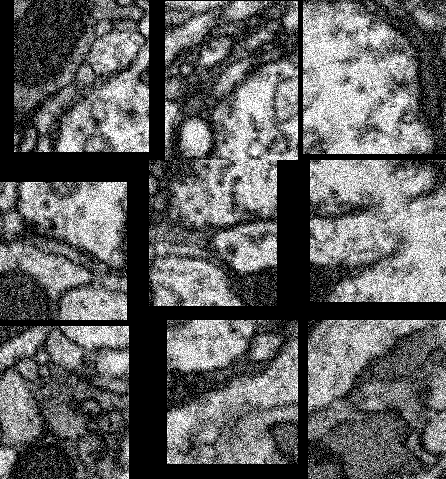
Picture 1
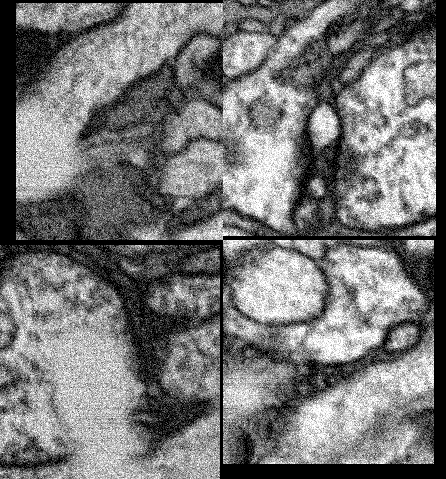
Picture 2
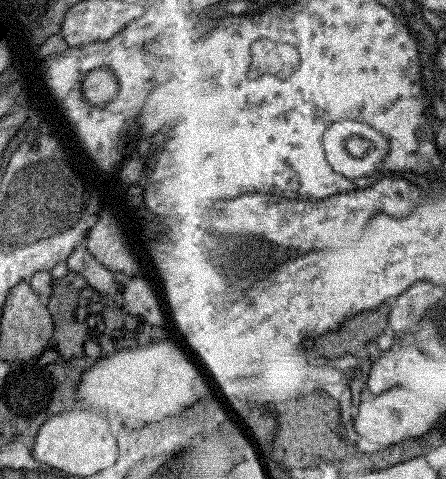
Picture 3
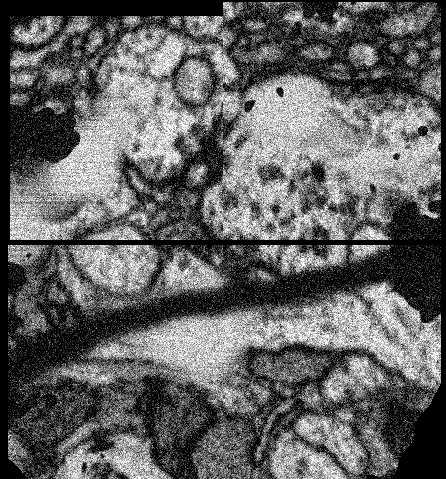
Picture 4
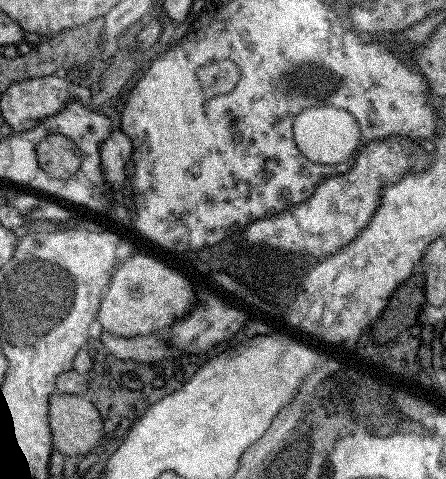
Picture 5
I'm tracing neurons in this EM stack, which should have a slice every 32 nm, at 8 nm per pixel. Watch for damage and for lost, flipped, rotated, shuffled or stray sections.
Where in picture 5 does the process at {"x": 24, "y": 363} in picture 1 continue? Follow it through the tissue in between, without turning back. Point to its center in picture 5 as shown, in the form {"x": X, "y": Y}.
{"x": 71, "y": 383}

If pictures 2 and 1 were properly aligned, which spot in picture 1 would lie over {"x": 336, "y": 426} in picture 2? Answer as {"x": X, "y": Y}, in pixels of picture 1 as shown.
{"x": 196, "y": 434}

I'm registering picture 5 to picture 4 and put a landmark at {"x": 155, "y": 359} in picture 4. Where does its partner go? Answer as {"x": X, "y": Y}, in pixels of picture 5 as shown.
{"x": 305, "y": 367}

